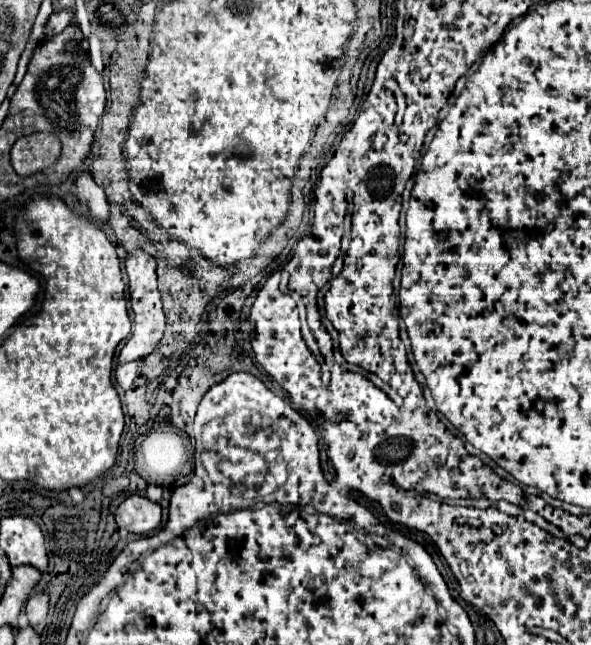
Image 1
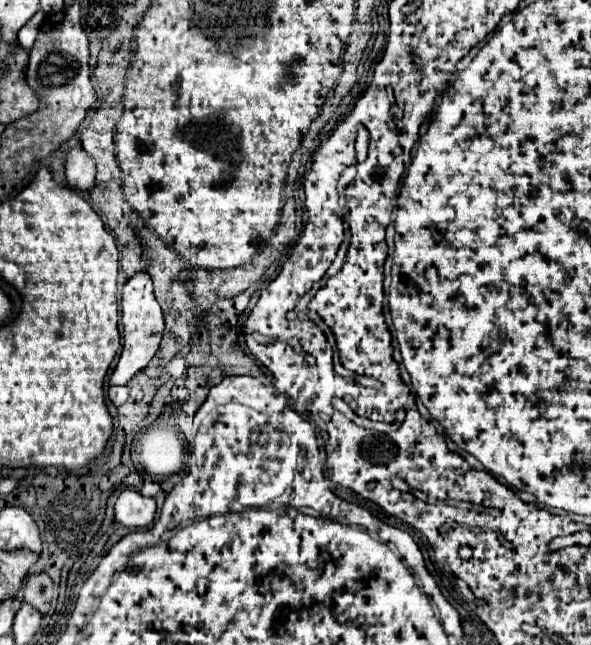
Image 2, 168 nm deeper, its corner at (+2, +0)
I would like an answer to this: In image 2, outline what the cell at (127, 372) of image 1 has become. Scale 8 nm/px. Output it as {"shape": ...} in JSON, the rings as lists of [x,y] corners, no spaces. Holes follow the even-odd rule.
{"shape":[[[110,386],[108,398],[110,398],[116,406],[124,404],[124,402],[128,400],[128,386]]]}

